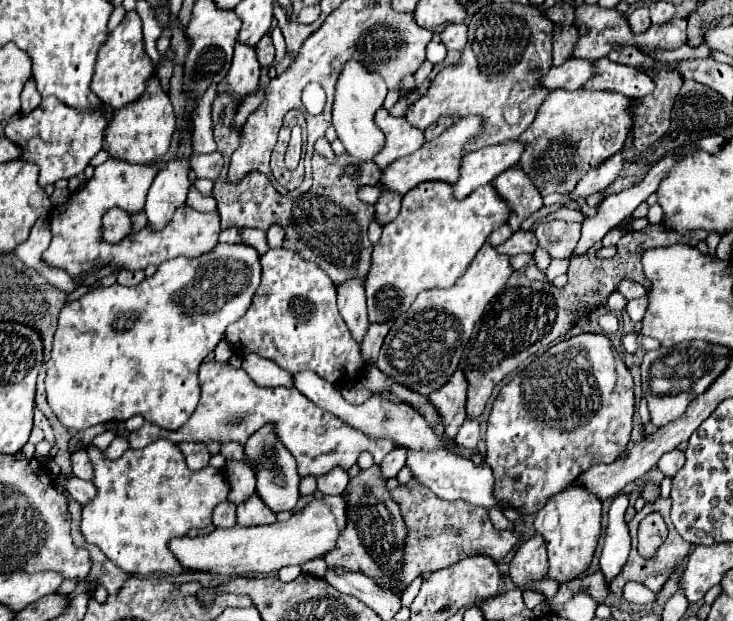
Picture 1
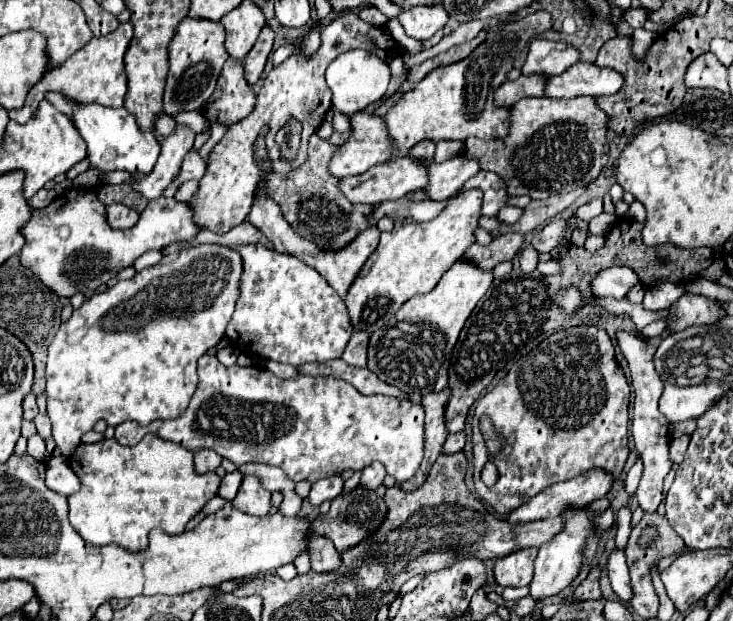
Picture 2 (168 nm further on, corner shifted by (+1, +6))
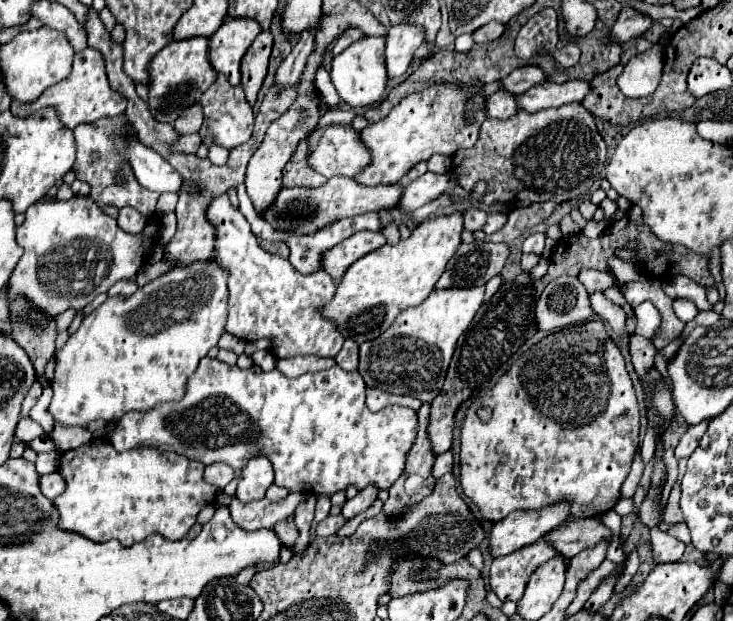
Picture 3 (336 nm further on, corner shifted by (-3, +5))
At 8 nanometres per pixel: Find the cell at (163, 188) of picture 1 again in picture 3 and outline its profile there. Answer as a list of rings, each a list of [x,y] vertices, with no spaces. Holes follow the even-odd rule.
[[[193,104],[189,110],[185,110],[173,124],[177,134],[193,134],[199,132],[203,124],[203,112],[201,112],[201,104]]]

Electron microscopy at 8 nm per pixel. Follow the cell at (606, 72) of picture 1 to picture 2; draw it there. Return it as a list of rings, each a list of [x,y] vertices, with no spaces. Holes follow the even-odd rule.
[[[575,63],[565,73],[547,79],[545,97],[549,99],[571,99],[571,97],[599,97],[611,95],[621,89],[623,77],[621,73],[613,73],[613,69],[597,67],[593,63]]]

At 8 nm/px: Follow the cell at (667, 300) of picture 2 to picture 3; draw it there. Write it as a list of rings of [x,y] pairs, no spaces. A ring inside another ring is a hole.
[[[675,298],[673,300],[673,310],[675,310],[675,314],[683,320],[683,322],[689,322],[699,310],[695,308],[695,304],[691,302],[691,300],[687,300],[687,298]]]

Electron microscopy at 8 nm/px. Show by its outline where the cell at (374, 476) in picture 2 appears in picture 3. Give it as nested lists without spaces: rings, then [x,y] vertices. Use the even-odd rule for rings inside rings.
[[[365,486],[365,490],[359,490],[355,498],[347,500],[347,504],[343,506],[343,512],[341,514],[345,518],[353,518],[353,516],[365,512],[377,500],[377,492],[379,492],[377,486]]]

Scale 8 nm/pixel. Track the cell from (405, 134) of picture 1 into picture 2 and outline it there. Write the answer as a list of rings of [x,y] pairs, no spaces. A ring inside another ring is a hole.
[[[367,111],[355,113],[355,115],[351,117],[351,133],[349,133],[349,137],[347,137],[335,151],[337,151],[337,153],[335,153],[335,155],[331,157],[331,161],[329,161],[329,173],[331,173],[333,177],[361,175],[361,173],[365,173],[369,167],[379,165],[379,163],[385,163],[385,161],[389,159],[391,145],[389,145],[387,133],[385,133],[383,117],[377,117],[377,115],[367,113]]]

